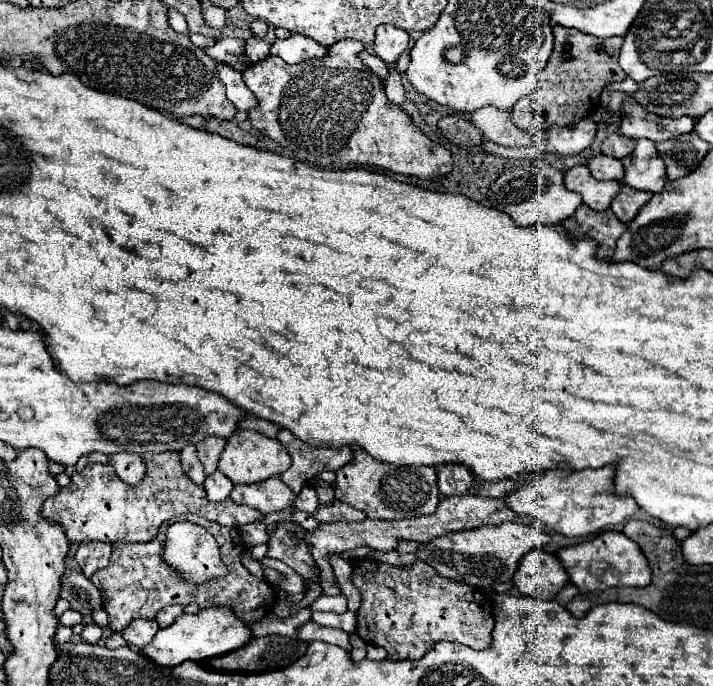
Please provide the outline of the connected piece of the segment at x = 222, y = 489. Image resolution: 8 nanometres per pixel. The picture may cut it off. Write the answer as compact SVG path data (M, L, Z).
M217 470L217 472L213 472L211 476L205 478L203 488L205 488L207 498L209 498L211 502L221 502L221 500L229 498L229 494L231 494L231 490L233 490L233 482L231 482L225 474L221 474L221 472Z

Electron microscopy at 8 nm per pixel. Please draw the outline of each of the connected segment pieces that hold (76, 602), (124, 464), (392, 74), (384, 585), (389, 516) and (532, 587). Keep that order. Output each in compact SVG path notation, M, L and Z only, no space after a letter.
M71 572L63 576L61 598L71 602L73 610L79 610L83 616L91 616L93 610L101 608L101 594L91 580L87 580L81 572Z
M117 452L111 456L111 466L115 474L129 486L139 486L145 476L145 462L133 452Z
M405 50L401 54L401 58L389 68L389 76L383 78L383 90L385 90L385 96L389 98L389 102L393 104L403 104L405 102L405 90L403 90L403 84L401 84L401 74L407 70L409 66L409 50Z
M371 558L353 560L353 584L361 592L361 608L357 612L357 634L367 642L387 650L389 660L417 660L423 658L425 652L441 640L459 642L473 650L485 650L491 646L491 630L493 630L493 608L491 598L479 592L469 584L457 584L445 576L439 576L433 566L427 562L415 562L411 568L397 568L391 564L381 564Z
M353 448L353 458L349 464L337 470L335 498L355 506L369 518L381 520L401 520L423 514L433 514L439 504L437 490L437 470L433 466L391 466L369 456L363 448Z
M537 548L523 556L513 582L521 594L529 594L539 600L553 600L557 592L569 584L569 576L557 556Z

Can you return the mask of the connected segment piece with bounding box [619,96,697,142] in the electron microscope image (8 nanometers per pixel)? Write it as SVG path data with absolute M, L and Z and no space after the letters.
M627 96L625 100L625 122L619 124L619 132L629 138L647 138L653 142L665 142L669 138L677 138L683 134L693 132L697 120L693 118L657 118L641 110L641 106L633 106L633 98Z

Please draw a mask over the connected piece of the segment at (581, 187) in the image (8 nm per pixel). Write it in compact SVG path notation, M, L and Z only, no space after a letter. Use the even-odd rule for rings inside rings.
M575 166L565 172L565 188L577 192L591 210L607 210L619 194L619 182L597 182L587 166Z

